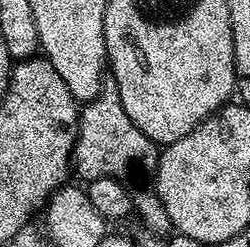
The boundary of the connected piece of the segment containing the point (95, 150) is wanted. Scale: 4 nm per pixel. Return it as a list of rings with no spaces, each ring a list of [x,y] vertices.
[[[106,84],[95,100],[84,102],[80,106],[77,141],[73,145],[71,161],[75,166],[75,173],[82,177],[82,182],[88,183],[100,177],[132,182],[133,165],[156,162],[158,156],[158,146],[147,139],[147,135],[143,135],[143,131],[139,131],[139,127],[131,123],[131,115],[123,111],[116,85]]]

